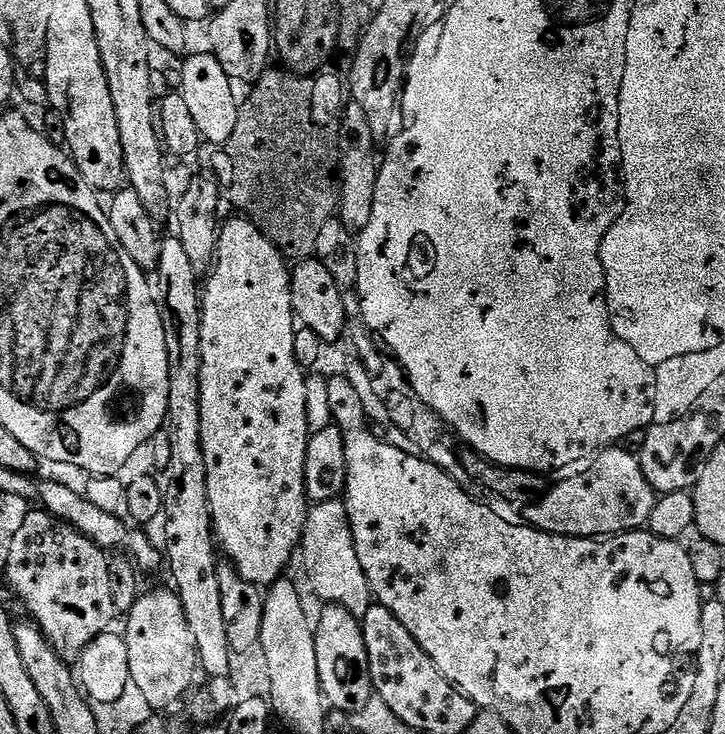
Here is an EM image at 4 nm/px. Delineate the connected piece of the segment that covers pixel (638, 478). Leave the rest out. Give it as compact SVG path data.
M609 446L598 452L591 464L585 472L572 474L572 484L564 481L564 488L559 488L553 483L540 497L540 508L527 505L527 523L555 536L585 538L607 538L643 529L655 508L658 494L650 482L646 482L639 455L632 453L631 456L624 446Z

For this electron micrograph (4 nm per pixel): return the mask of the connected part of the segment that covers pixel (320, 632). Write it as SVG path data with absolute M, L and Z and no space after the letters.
M328 604L315 628L318 678L324 699L338 711L351 714L362 710L374 699L370 678L370 658L366 658L366 638L362 638L360 620L340 605Z

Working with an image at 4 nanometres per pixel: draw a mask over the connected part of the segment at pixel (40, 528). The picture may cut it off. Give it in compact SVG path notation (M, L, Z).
M47 510L37 511L29 511L22 523L22 530L13 538L6 580L13 594L29 612L25 613L44 631L44 637L52 643L56 653L66 661L76 662L99 635L113 627L112 619L118 616L113 595L110 594L110 556L105 549L98 547L93 540L86 538L66 521L52 516Z

